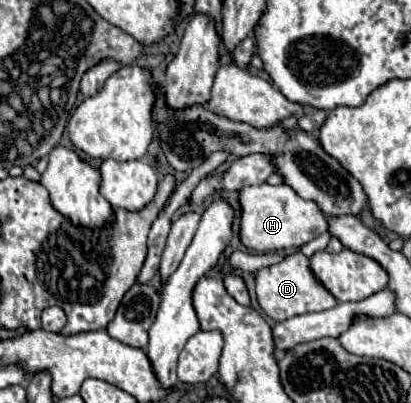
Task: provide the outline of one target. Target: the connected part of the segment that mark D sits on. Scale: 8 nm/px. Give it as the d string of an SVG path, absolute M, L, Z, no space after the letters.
M302 252L290 254L280 264L274 264L270 268L262 268L256 272L256 294L262 310L276 322L288 320L298 314L306 312L320 312L326 308L336 306L336 298L318 282L310 268L310 258Z

